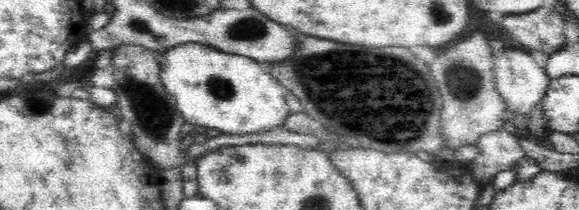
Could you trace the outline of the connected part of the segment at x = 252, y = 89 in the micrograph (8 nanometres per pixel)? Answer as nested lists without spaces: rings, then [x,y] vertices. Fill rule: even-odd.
[[[188,43],[168,49],[168,53],[164,53],[158,59],[164,89],[176,102],[184,121],[189,121],[196,127],[207,127],[214,133],[219,130],[221,133],[232,135],[256,133],[268,128],[282,128],[287,115],[292,113],[284,99],[287,89],[267,71],[264,65],[251,58],[223,53],[200,43]]]

